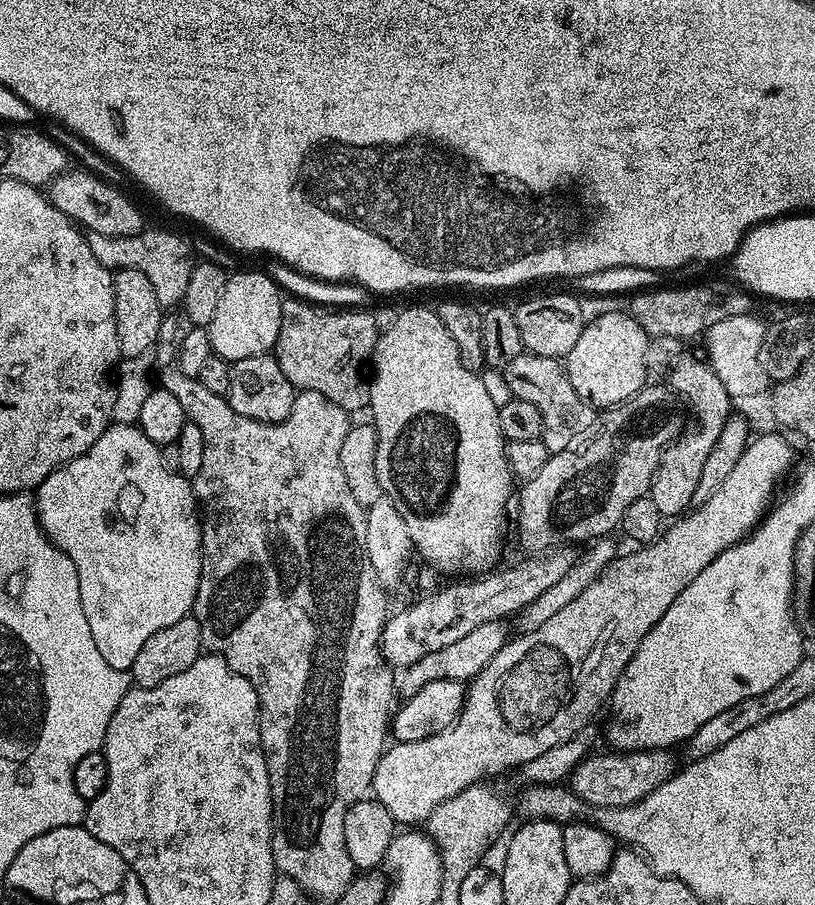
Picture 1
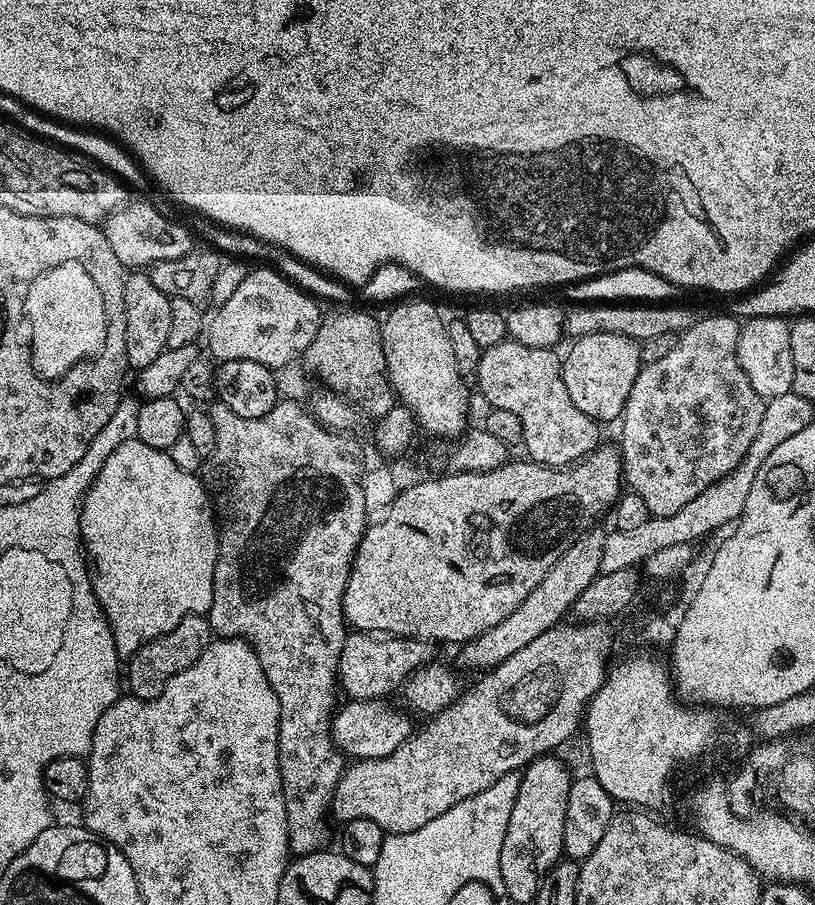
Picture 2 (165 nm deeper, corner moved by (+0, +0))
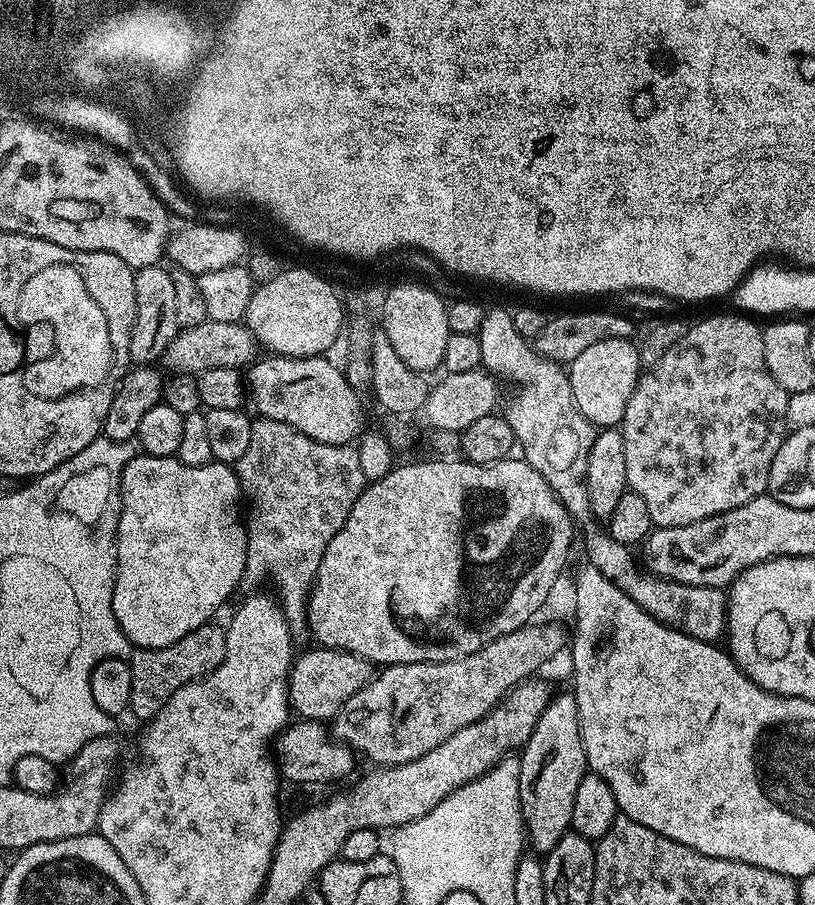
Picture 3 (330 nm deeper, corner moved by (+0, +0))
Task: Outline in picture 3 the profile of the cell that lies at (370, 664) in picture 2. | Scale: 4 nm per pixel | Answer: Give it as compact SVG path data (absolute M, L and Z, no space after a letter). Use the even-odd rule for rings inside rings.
M312 646L309 652L295 657L288 673L288 702L291 711L302 720L328 722L336 712L362 686L366 686L374 675L373 665L353 652L343 652L337 648Z

